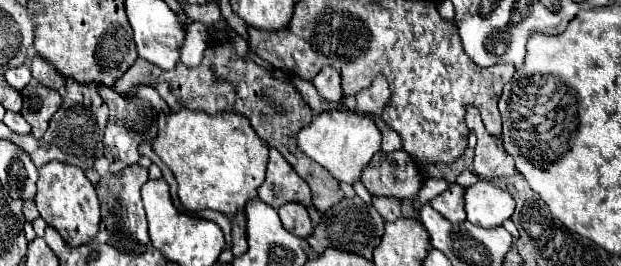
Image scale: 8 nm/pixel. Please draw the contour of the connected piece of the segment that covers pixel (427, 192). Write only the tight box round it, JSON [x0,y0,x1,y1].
[414,178,448,206]

